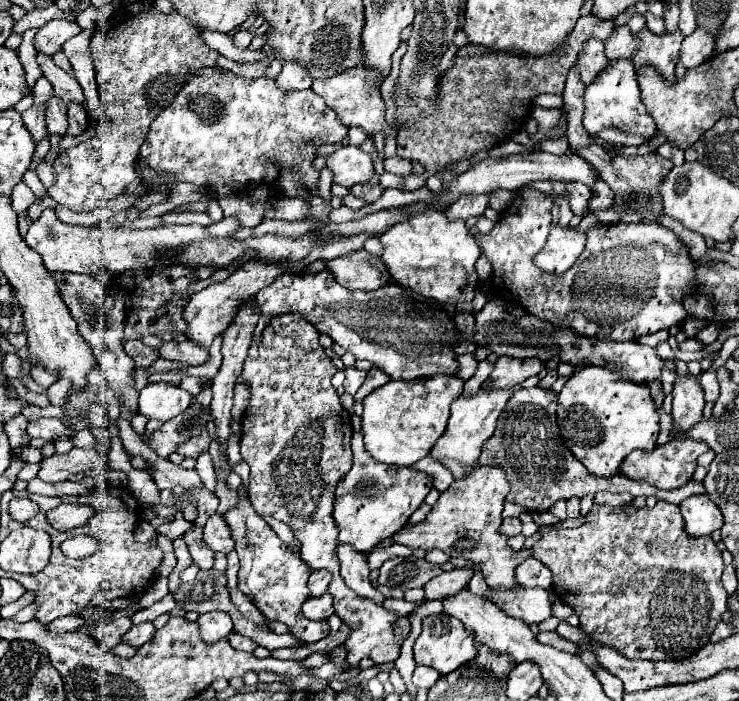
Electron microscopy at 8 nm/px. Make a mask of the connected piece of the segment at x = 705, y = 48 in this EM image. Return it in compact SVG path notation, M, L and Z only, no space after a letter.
M696 28L692 34L688 34L680 50L680 62L684 64L684 68L694 68L710 60L714 52L714 42L714 36L710 32L704 32L702 28Z

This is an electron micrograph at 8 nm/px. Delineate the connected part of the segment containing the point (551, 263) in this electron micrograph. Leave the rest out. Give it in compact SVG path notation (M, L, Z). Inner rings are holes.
M552 226L546 246L536 254L534 264L552 274L564 274L584 250L586 236L572 228Z

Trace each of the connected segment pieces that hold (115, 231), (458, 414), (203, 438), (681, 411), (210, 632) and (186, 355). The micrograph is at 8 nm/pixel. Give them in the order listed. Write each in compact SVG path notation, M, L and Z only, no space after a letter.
M52 208L44 210L36 222L28 228L26 244L36 250L48 272L80 272L80 274L98 274L102 270L110 272L126 272L138 268L152 268L158 262L160 250L182 248L184 244L196 242L200 238L208 238L204 226L162 226L148 230L130 230L130 228L86 228L64 224L56 218Z
M480 388L474 396L460 396L460 400L456 400L452 404L448 428L446 428L444 436L436 442L436 448L432 448L430 456L436 462L450 458L450 460L456 460L460 464L472 466L478 460L486 440L494 434L496 420L500 416L502 408L506 406L508 398L512 396L512 392L514 392L514 388L508 388L508 390L484 390L484 388Z
M204 430L200 436L192 436L192 440L186 440L184 444L180 444L180 448L176 450L178 454L182 456L192 456L192 458L198 458L202 452L206 452L210 446L210 436L208 432Z
M676 374L672 396L672 417L674 426L680 434L692 428L702 416L702 408L706 402L704 402L704 390L700 378L692 374L688 376Z
M224 612L200 614L196 624L200 628L200 640L204 640L208 644L226 638L232 632L232 628L234 628L232 618L228 614L224 614Z
M174 340L164 342L156 352L158 352L160 358L186 362L190 366L198 366L198 364L208 360L208 350L204 350L198 344L188 342L188 340L184 340L184 342L174 342Z

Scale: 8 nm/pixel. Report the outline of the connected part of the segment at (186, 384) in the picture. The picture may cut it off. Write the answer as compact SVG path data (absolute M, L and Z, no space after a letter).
M184 376L180 380L180 388L184 388L186 392L190 392L194 396L200 392L200 384L202 384L202 378L196 378L196 376Z

